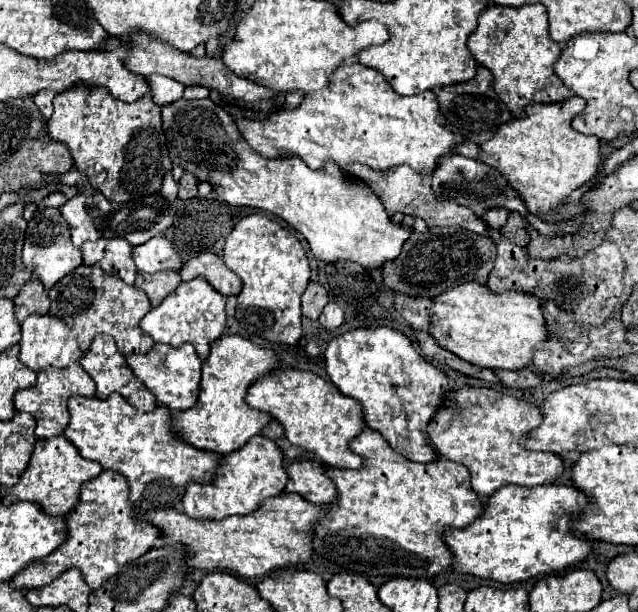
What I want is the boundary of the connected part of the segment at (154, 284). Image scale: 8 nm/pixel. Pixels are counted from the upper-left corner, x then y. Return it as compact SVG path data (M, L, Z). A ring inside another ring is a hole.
M164 270L158 274L138 272L134 286L148 294L152 306L158 306L170 292L174 292L178 288L180 282L182 282L180 272L172 272L172 270Z

